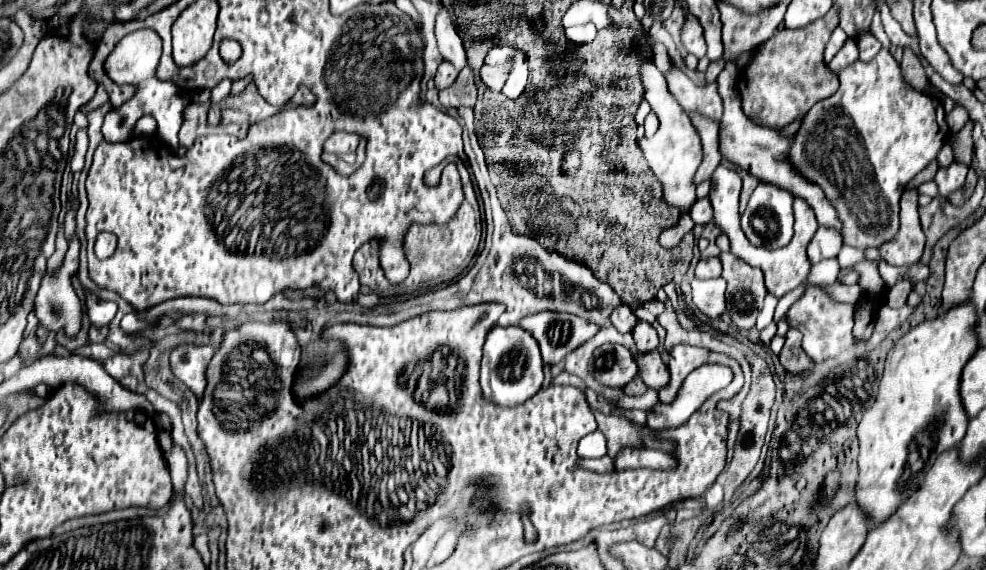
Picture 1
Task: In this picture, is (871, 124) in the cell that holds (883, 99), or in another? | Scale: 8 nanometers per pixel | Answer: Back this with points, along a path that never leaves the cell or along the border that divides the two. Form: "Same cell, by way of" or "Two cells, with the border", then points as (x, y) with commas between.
Same cell, by way of (873, 108)

